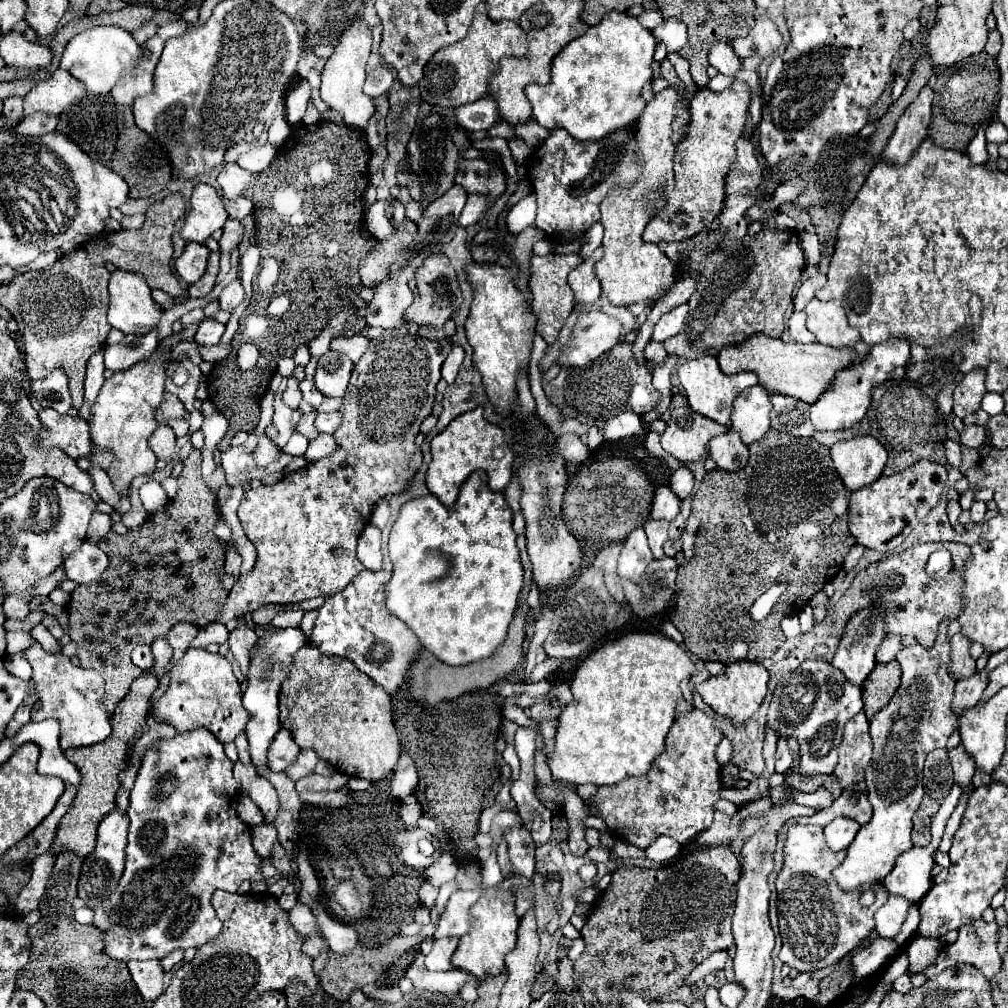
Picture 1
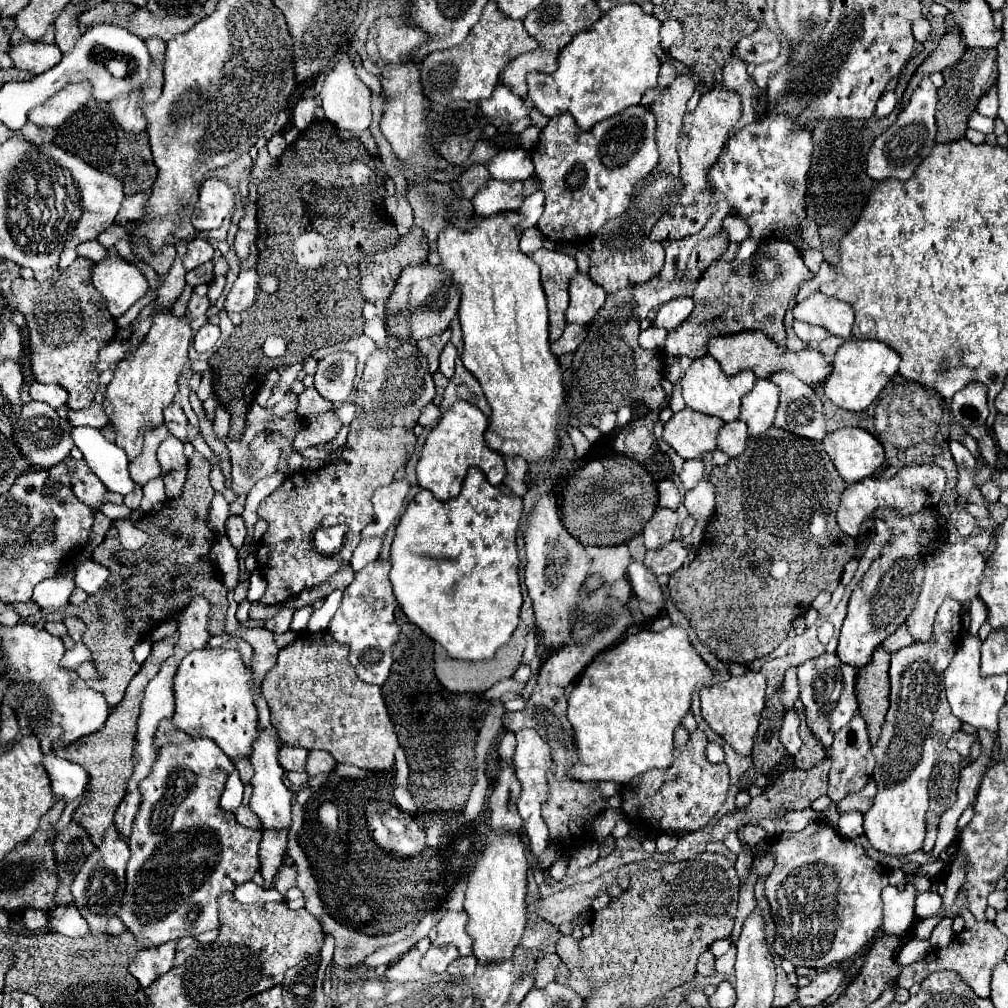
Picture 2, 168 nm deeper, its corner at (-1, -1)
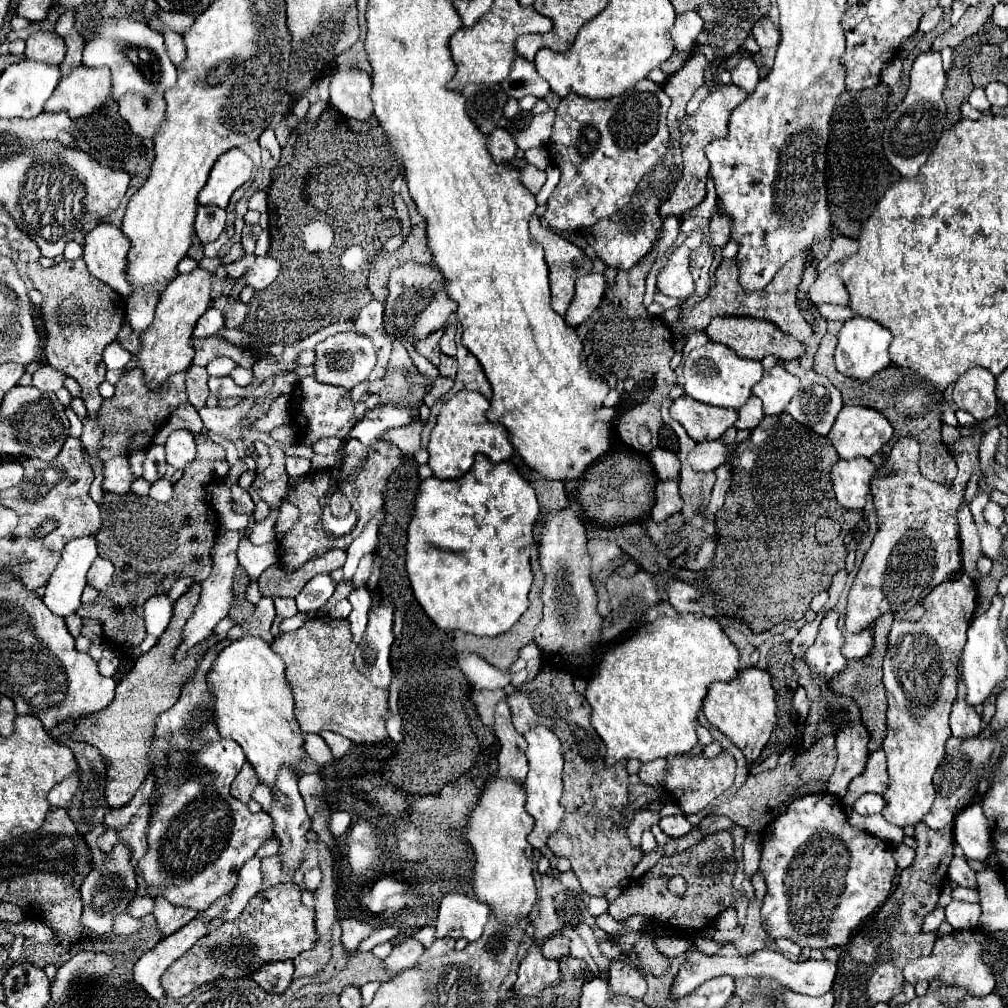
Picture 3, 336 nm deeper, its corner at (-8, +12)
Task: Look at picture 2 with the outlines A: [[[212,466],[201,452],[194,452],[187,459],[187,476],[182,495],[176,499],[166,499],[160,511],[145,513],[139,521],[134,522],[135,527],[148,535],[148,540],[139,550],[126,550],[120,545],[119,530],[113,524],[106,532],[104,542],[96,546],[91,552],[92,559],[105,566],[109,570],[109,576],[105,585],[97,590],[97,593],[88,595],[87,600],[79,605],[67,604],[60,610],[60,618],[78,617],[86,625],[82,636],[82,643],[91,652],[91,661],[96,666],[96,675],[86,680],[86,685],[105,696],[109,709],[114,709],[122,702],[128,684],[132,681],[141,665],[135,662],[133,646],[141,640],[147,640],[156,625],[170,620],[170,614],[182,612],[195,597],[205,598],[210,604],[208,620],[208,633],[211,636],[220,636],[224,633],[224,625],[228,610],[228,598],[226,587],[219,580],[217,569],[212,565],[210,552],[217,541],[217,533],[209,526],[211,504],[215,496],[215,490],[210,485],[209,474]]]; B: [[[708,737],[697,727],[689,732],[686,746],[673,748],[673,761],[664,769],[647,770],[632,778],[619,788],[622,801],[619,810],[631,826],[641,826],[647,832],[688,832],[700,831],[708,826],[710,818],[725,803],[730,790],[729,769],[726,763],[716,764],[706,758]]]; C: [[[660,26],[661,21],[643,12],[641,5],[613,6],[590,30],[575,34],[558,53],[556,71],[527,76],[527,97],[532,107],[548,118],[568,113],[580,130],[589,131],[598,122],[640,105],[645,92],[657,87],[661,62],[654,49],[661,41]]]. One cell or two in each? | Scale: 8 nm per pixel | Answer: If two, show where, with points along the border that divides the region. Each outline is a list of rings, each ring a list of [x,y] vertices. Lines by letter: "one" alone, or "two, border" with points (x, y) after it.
A: one
B: one
C: one

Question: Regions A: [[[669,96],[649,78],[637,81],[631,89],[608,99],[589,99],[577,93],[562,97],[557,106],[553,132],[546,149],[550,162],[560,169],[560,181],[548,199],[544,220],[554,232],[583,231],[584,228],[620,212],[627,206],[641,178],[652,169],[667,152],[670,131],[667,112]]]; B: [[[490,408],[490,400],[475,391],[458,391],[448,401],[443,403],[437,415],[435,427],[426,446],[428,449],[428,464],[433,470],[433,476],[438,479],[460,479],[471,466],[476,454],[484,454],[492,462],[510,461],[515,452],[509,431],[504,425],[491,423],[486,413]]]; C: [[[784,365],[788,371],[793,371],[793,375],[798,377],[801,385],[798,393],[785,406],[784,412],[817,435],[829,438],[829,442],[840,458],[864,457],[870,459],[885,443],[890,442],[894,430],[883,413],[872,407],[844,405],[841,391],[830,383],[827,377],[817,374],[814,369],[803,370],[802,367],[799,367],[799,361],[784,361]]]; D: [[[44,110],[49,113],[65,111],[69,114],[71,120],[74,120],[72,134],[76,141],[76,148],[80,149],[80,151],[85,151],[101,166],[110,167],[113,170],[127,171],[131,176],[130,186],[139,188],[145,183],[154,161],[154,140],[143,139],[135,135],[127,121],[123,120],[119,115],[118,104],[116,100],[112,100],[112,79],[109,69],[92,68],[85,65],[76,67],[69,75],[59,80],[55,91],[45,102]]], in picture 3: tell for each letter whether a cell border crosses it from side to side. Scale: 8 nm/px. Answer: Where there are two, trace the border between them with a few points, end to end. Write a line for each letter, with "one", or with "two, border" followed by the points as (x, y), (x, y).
A: one
B: one
C: two, border (844, 405), (833, 419), (827, 434), (828, 437)
D: two, border (111, 100), (91, 114), (74, 120)

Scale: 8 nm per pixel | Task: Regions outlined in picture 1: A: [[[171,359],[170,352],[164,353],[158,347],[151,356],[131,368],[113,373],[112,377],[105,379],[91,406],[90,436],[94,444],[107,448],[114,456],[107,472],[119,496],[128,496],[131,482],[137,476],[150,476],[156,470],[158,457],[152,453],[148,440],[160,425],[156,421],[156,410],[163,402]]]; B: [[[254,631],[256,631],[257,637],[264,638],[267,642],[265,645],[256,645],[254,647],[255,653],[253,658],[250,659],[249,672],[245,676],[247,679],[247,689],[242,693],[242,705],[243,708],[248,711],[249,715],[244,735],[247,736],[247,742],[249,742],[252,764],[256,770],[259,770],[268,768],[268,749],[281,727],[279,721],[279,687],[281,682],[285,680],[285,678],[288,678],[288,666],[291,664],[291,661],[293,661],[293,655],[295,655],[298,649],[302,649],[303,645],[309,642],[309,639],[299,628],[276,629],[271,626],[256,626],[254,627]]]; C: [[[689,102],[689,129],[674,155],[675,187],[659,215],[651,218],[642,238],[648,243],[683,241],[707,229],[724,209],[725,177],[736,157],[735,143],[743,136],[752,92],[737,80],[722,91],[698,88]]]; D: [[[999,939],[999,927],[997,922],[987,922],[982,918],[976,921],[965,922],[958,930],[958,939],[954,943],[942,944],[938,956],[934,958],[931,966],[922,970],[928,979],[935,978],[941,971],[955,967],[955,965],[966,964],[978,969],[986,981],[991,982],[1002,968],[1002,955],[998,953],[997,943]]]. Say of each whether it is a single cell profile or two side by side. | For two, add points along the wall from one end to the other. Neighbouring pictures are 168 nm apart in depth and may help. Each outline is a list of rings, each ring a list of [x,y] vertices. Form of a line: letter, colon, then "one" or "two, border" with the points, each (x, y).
A: one
B: one
C: one
D: one

